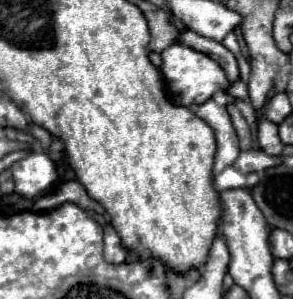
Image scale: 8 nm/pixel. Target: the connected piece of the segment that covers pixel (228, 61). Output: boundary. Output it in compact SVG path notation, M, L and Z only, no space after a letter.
M191 30L183 32L179 40L185 42L185 44L189 44L189 46L193 46L195 50L199 50L199 52L211 56L215 62L219 62L219 64L223 66L223 70L225 70L229 82L237 82L237 80L239 80L237 60L235 60L235 56L233 56L221 42L211 40L211 38L205 38L205 36L199 36L199 34L191 32Z

